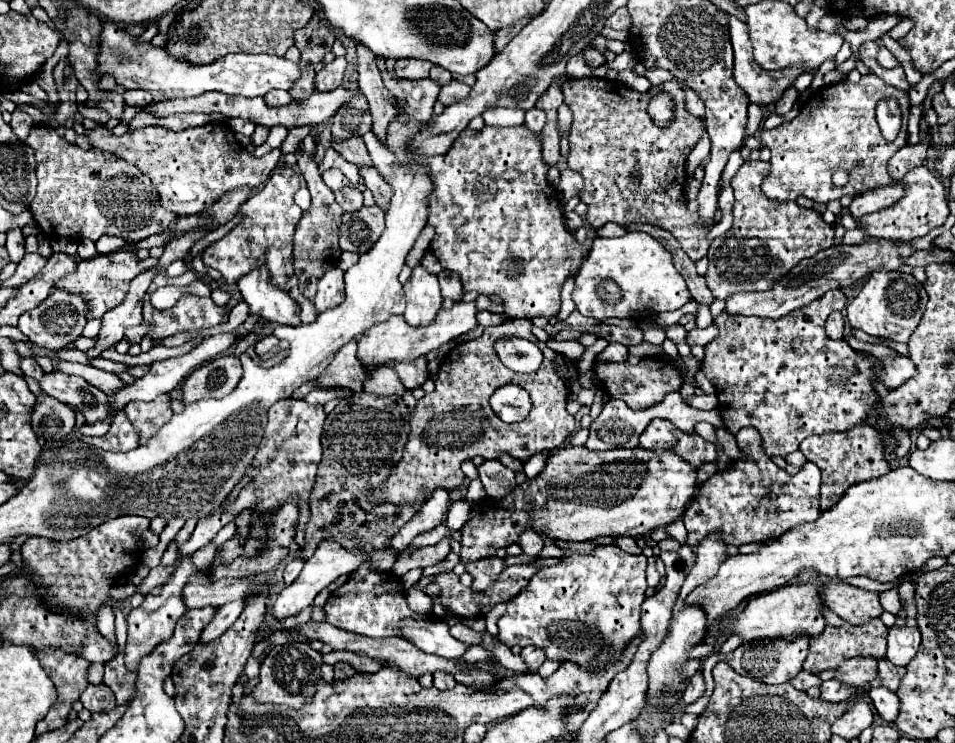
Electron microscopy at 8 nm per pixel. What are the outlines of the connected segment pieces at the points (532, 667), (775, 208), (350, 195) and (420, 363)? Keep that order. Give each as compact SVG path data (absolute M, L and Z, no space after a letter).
M525 647L525 649L521 651L521 657L525 659L525 665L527 665L529 673L535 673L537 667L545 661L545 653L539 651L537 647Z
M750 161L731 179L735 191L733 225L711 243L707 253L709 269L705 279L715 299L741 291L767 291L801 259L813 257L817 251L833 245L833 227L815 209L799 207L795 201L773 203L761 195L759 185L770 169L770 162Z
M345 185L343 189L339 189L335 193L335 199L337 203L345 209L345 211L357 211L361 205L363 205L363 195L357 187L353 185Z
M419 357L415 361L407 361L407 363L389 363L401 383L407 387L407 389L415 389L415 387L421 387L425 383L425 379L429 377L429 371L427 371L427 359L425 357Z

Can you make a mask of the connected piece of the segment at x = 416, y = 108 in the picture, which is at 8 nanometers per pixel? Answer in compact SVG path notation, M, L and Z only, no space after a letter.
M387 71L383 73L384 85L401 103L405 113L409 113L417 121L429 121L433 115L433 105L437 101L437 93L441 85L433 79L397 79Z

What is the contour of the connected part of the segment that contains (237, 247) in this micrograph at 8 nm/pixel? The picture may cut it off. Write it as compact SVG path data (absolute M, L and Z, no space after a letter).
M277 167L261 191L253 193L239 207L239 223L225 237L211 243L209 249L201 253L207 267L223 273L229 285L235 285L243 275L257 267L269 269L269 283L285 289L289 277L293 275L293 233L301 219L301 209L293 203L293 195L301 189L301 177L291 167Z

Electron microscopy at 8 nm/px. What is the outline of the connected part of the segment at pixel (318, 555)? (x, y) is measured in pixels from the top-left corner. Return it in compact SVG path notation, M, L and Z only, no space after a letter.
M331 541L321 543L321 545L317 547L317 551L313 553L313 557L311 557L309 561L305 561L305 567L303 567L303 571L299 573L299 577L297 577L291 585L287 585L287 587L277 595L277 599L275 599L275 603L273 603L273 617L279 619L279 621L283 621L283 619L287 619L287 617L297 615L301 609L311 607L311 605L313 605L313 599L317 597L319 591L323 591L327 585L331 585L337 577L349 575L349 573L357 571L357 567L359 567L361 563L369 563L373 569L377 569L377 571L383 573L383 571L391 571L391 569L393 569L395 557L393 557L393 553L391 553L389 549L383 549L383 551L375 553L375 557L371 557L371 555L365 555L365 553L359 553L359 555L357 555L357 553L345 551L339 543L331 543Z

